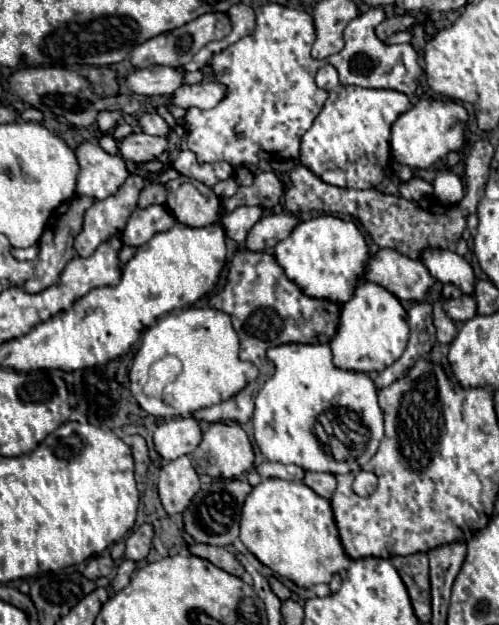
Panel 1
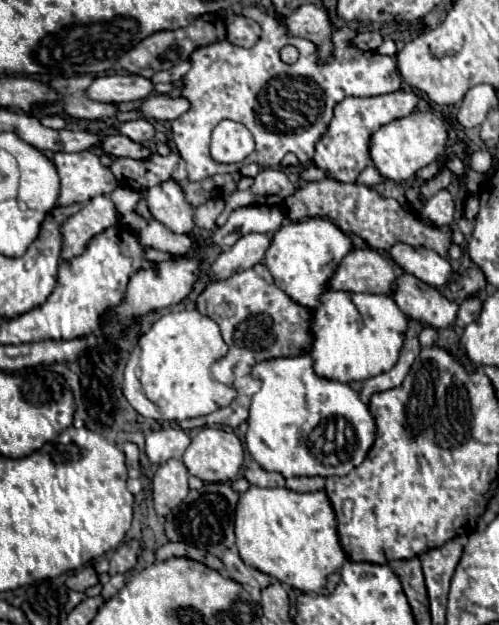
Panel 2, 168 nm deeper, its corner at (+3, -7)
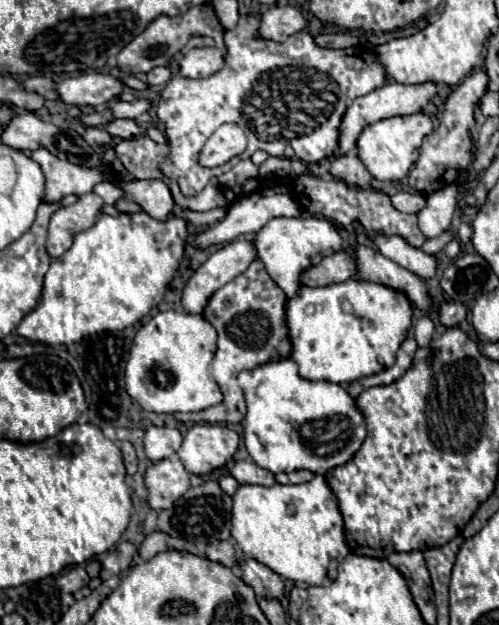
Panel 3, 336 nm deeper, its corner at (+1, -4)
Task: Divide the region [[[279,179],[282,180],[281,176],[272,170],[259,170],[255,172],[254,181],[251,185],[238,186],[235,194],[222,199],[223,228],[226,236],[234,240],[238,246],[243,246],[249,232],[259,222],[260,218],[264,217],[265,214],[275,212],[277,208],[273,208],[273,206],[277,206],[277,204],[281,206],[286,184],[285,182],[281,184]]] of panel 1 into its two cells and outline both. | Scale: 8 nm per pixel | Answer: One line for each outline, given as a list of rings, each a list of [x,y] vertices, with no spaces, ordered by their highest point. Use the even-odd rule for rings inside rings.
[[[259,170],[255,172],[254,181],[249,186],[238,186],[238,190],[235,194],[223,198],[221,201],[222,210],[224,214],[229,214],[229,212],[233,212],[235,208],[239,208],[241,206],[253,206],[261,208],[264,210],[265,214],[275,212],[277,208],[273,208],[273,206],[281,206],[283,195],[285,191],[285,182],[281,184],[279,179],[282,180],[281,176],[278,176],[272,170]]]
[[[241,206],[233,212],[223,215],[222,225],[226,236],[234,240],[238,246],[243,246],[253,226],[264,217],[264,210],[253,206]]]

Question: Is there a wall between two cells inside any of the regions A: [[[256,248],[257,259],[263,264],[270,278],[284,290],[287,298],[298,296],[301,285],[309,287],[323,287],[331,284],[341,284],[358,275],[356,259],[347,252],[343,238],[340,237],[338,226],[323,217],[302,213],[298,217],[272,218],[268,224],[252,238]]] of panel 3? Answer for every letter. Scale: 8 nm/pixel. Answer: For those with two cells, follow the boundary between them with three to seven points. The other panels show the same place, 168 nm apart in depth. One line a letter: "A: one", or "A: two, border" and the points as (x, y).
A: two, border (345, 248), (327, 254), (319, 262), (308, 267), (299, 277), (301, 284)

